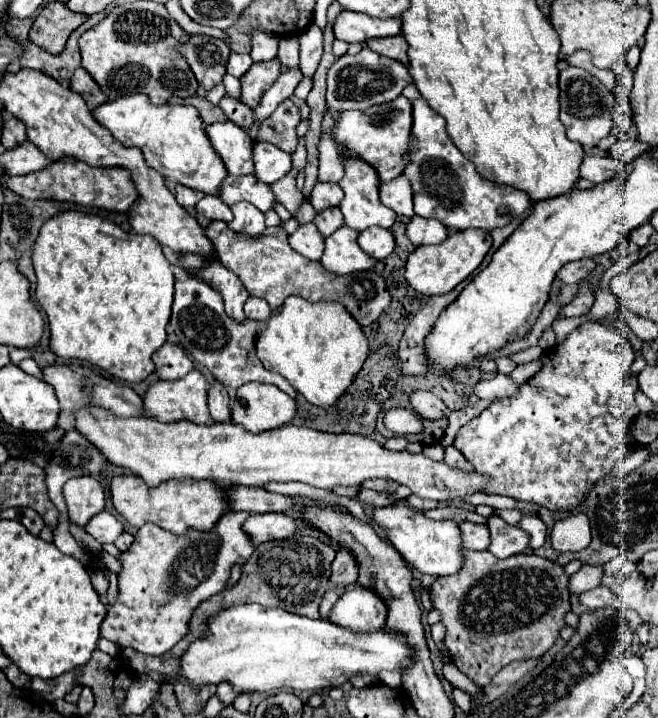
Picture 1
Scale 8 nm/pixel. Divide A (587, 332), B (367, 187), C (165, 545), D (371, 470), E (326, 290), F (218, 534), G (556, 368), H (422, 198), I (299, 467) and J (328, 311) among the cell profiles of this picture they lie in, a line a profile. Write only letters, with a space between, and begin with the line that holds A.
A G
B
C F
D I
E
H
J

